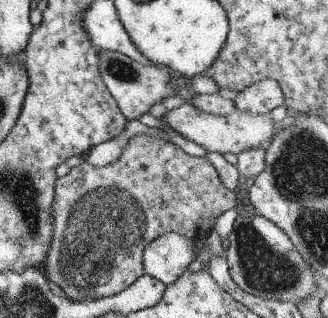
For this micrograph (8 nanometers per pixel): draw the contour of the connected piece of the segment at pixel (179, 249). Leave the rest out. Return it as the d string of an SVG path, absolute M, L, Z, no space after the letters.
M167 232L152 239L141 254L143 272L153 276L162 284L174 282L186 270L186 266L194 260L194 256L207 268L209 252L194 252L193 241L182 234Z

